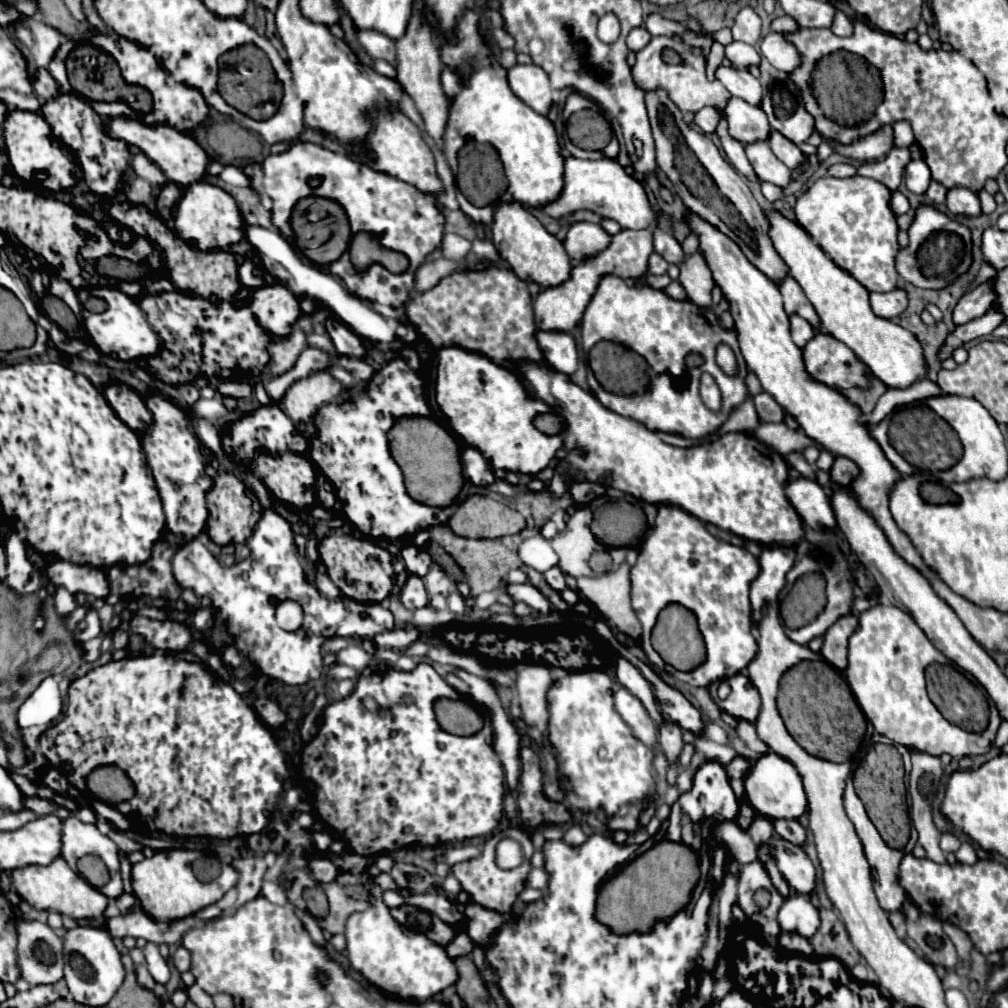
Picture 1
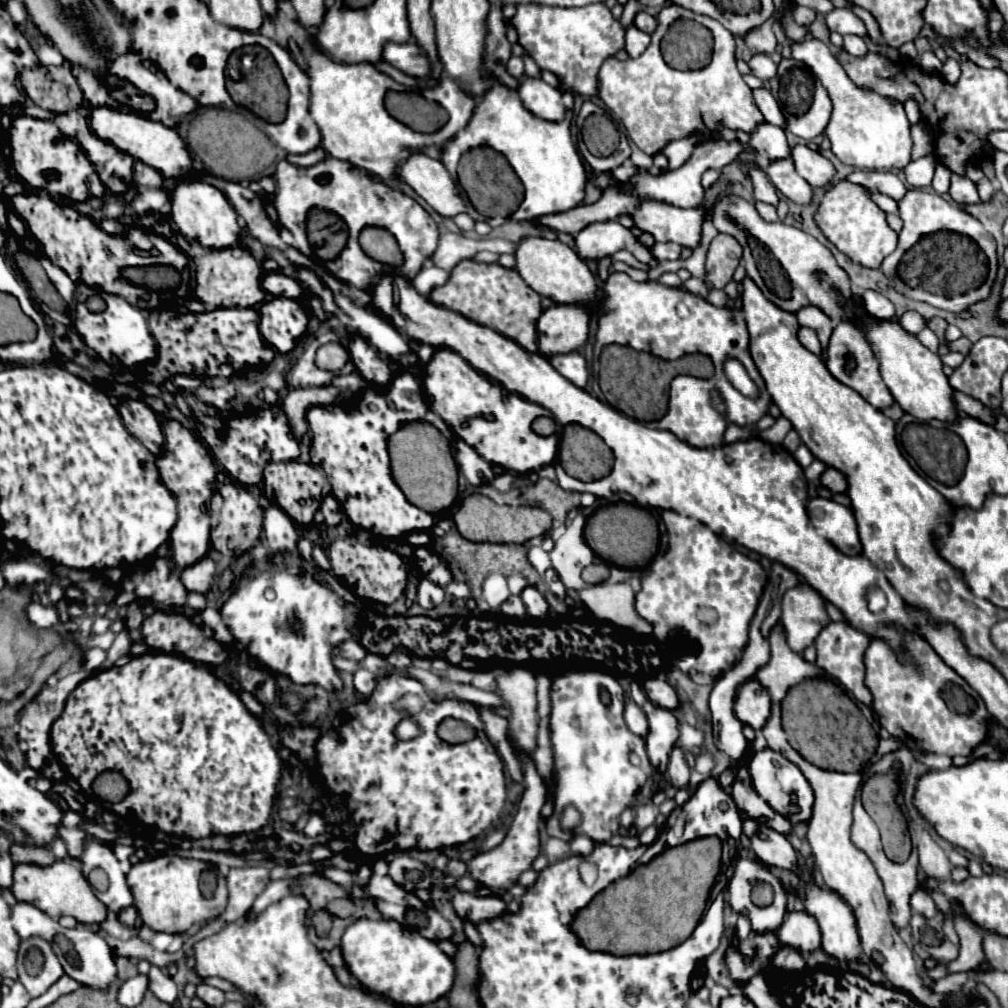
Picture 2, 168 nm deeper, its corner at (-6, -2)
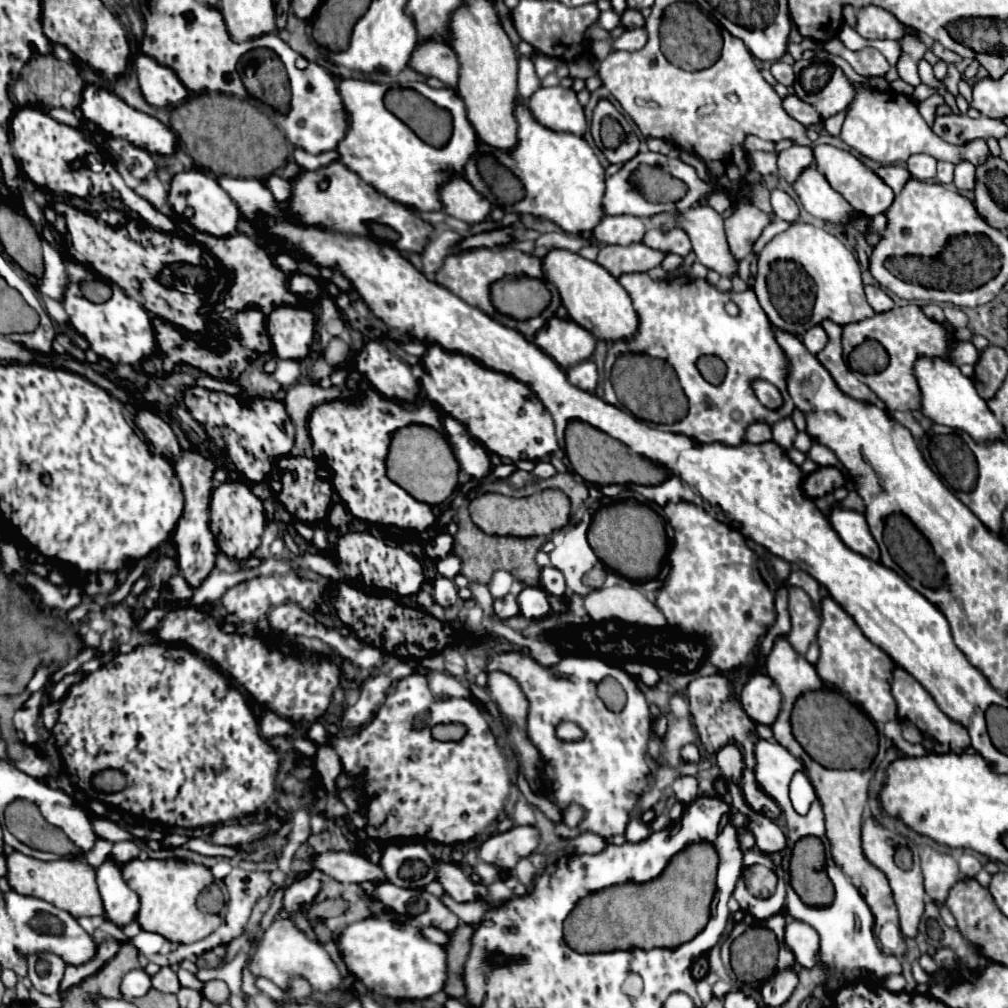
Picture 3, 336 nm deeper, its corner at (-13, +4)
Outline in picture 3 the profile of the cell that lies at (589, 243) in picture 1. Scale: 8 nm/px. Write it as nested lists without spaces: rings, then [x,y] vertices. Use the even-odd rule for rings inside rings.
[[[617,215],[617,217],[605,217],[593,229],[593,235],[601,245],[631,245],[639,243],[645,231],[647,227],[643,219],[633,215]]]

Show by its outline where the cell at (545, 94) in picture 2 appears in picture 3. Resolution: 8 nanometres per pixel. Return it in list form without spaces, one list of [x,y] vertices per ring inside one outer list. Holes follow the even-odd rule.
[[[541,87],[533,93],[529,101],[529,111],[533,117],[553,131],[573,133],[583,137],[587,129],[585,113],[573,89],[557,87]]]

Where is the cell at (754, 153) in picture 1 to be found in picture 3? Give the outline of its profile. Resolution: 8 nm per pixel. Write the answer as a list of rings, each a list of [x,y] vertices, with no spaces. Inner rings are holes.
[[[805,169],[793,189],[799,195],[805,211],[813,217],[819,217],[839,227],[845,227],[859,217],[857,211],[845,201],[845,197],[837,193],[817,169]]]

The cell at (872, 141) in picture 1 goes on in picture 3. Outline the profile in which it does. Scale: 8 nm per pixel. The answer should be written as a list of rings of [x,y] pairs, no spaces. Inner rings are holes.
[[[855,83],[857,97],[851,103],[851,109],[845,117],[843,129],[841,129],[841,139],[857,149],[861,155],[891,165],[891,163],[905,163],[909,155],[915,153],[927,153],[935,157],[937,161],[949,161],[957,165],[961,159],[967,159],[973,165],[979,165],[985,161],[989,149],[983,139],[971,141],[967,145],[951,145],[937,137],[931,127],[925,123],[925,119],[919,115],[917,105],[911,101],[911,97],[895,93],[895,91],[875,91],[875,89],[861,89],[861,85]]]

